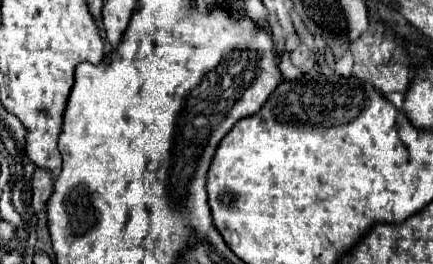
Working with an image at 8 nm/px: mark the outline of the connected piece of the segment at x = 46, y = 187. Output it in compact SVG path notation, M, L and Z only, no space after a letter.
M35 170L31 178L31 188L33 188L33 210L39 214L45 210L47 200L53 194L53 176L47 170Z

